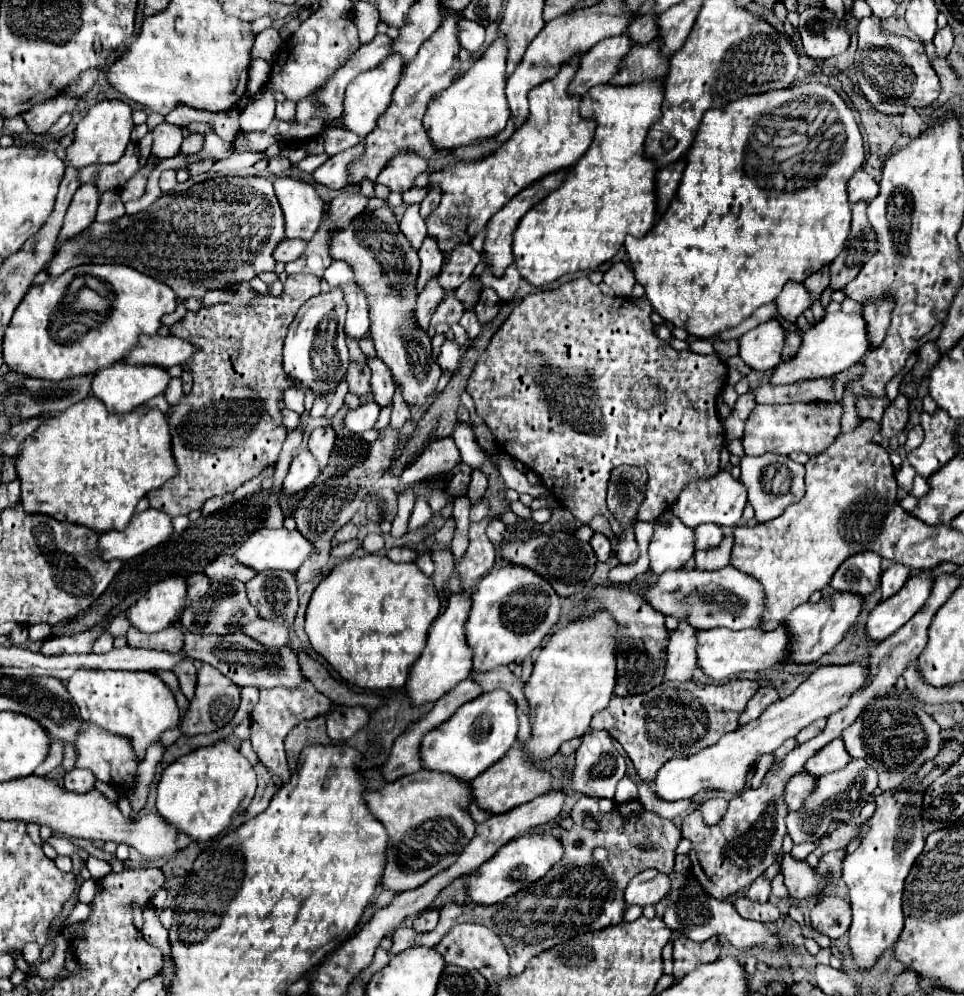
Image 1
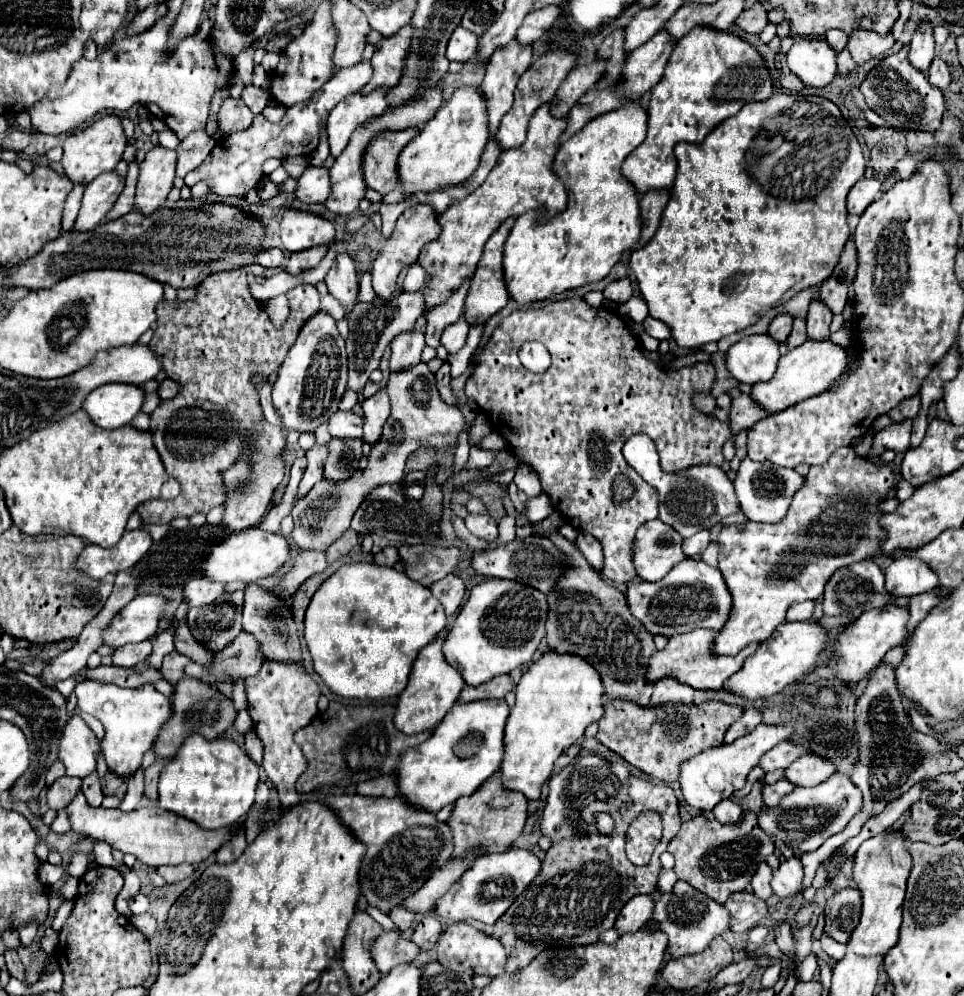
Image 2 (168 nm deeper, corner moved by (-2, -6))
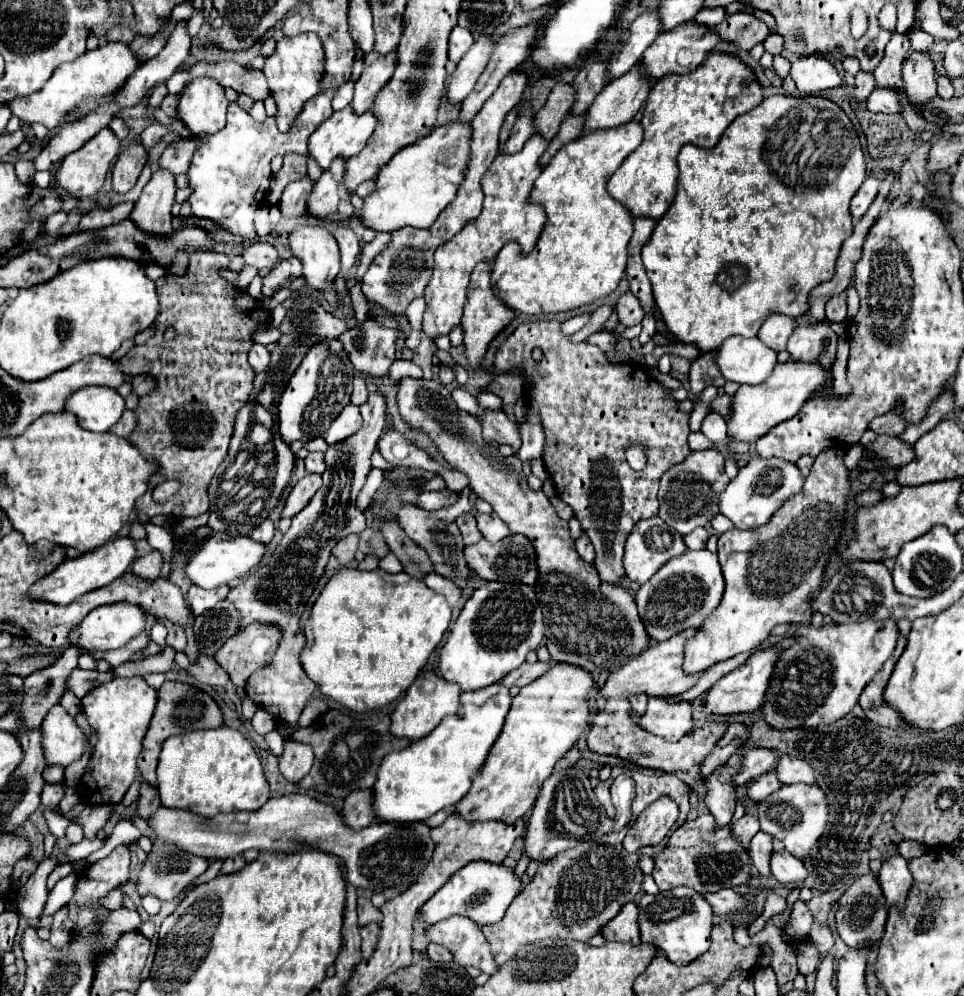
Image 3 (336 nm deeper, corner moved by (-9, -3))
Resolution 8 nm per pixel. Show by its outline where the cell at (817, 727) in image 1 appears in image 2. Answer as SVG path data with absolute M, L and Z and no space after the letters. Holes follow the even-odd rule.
M786 740L774 746L768 754L764 754L764 758L760 760L760 766L766 772L772 772L778 768L788 768L800 756L804 756L804 746L792 746L792 742Z

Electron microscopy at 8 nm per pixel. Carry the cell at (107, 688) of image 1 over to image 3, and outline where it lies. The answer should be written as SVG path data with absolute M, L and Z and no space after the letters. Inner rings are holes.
M117 677L109 683L95 687L81 701L81 713L87 717L91 729L97 733L95 753L87 765L87 779L93 779L95 791L83 789L87 797L97 797L99 803L117 805L123 801L131 783L137 779L137 755L141 753L141 741L147 733L149 721L157 705L157 691L149 687L141 677Z

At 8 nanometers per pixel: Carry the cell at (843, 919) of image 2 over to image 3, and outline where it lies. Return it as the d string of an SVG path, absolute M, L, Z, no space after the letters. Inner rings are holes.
M867 873L863 877L859 877L839 899L839 909L837 909L837 933L839 937L845 941L845 945L849 947L867 947L867 943L871 941L871 945L879 943L883 931L885 931L885 921L887 921L887 901L883 899L883 889L879 887L879 881L873 873Z

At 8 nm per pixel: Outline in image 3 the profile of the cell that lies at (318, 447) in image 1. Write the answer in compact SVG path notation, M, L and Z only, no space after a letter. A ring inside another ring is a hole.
M309 473L309 475L301 477L295 483L293 491L289 493L281 517L295 517L311 501L311 495L315 495L315 491L319 487L321 487L321 475L319 473Z

